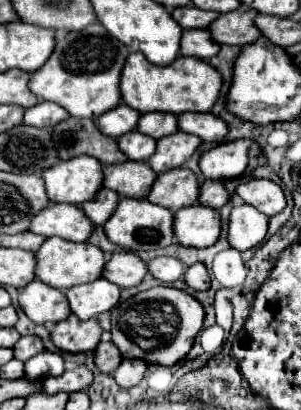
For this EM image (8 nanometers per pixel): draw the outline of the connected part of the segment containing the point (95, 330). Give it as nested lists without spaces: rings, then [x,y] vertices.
[[[71,314],[67,320],[61,320],[59,324],[55,324],[55,328],[51,330],[51,342],[61,352],[77,354],[77,352],[93,350],[99,344],[101,334],[103,330],[95,318],[87,322],[79,322],[79,318]]]

